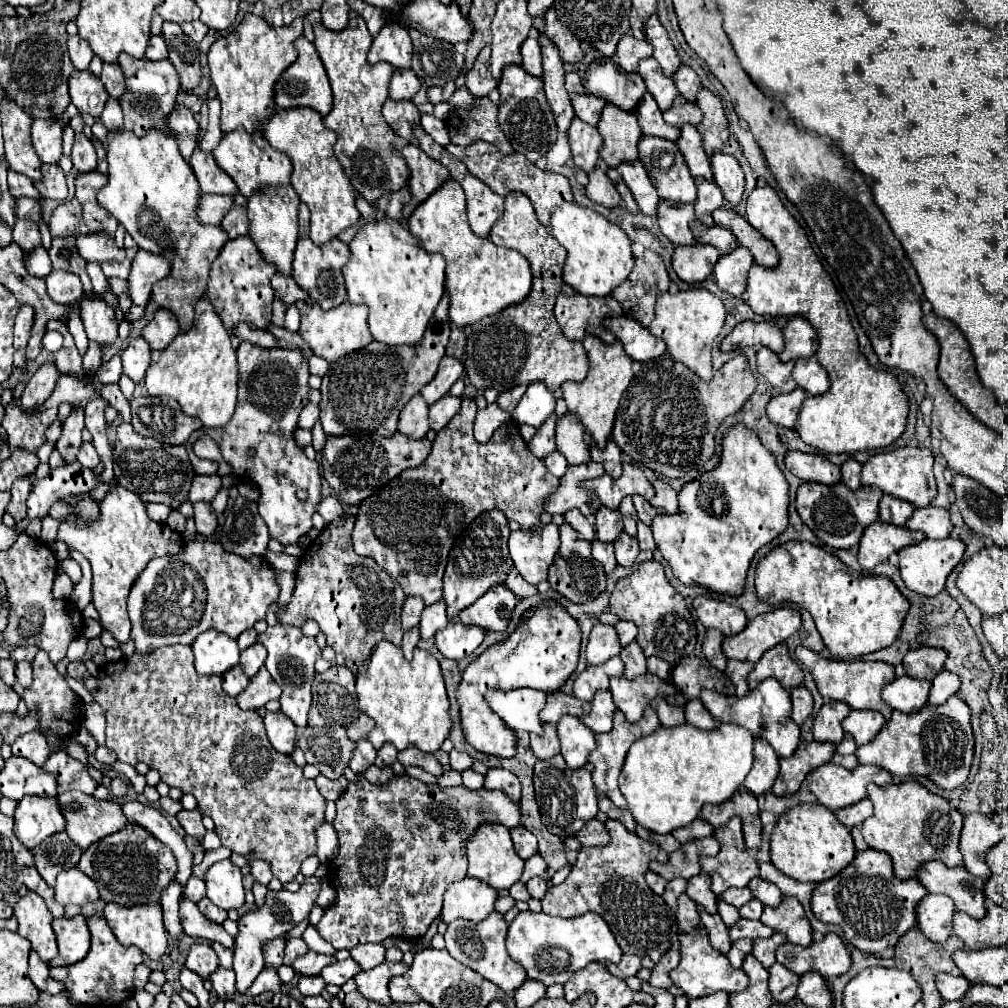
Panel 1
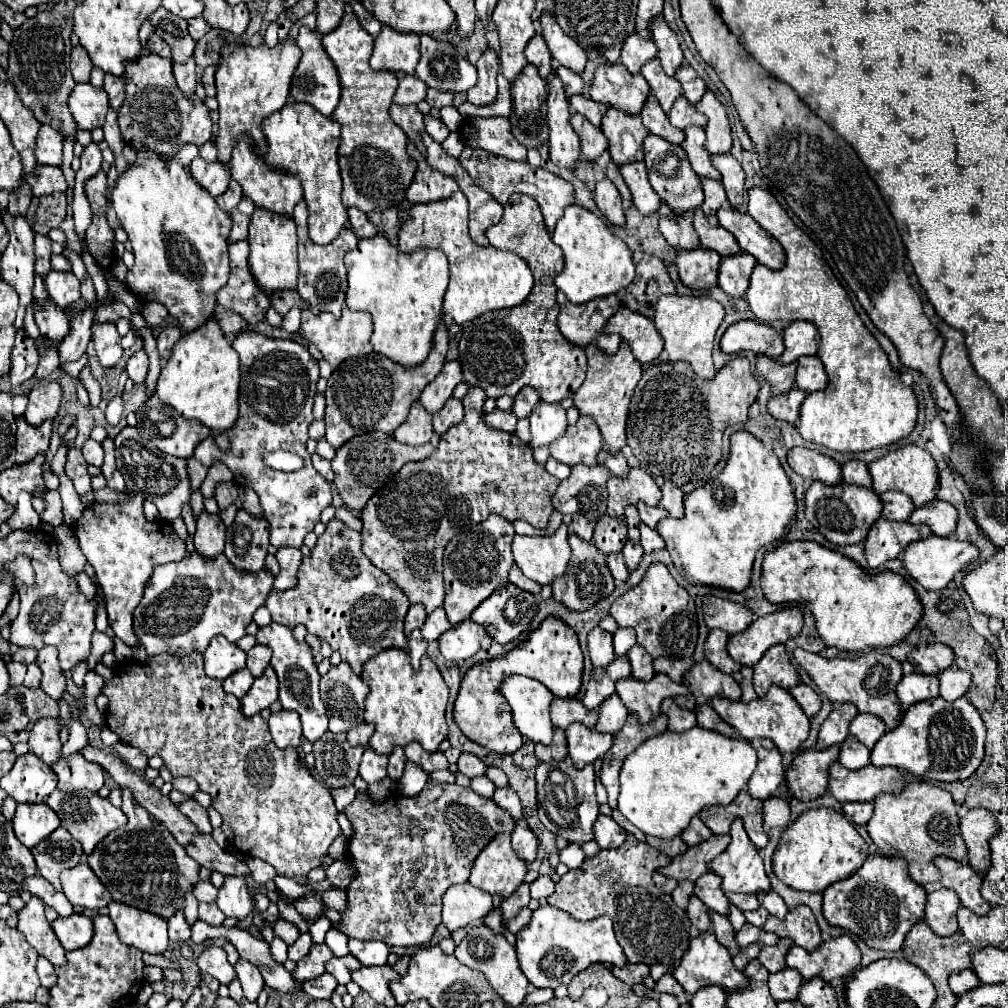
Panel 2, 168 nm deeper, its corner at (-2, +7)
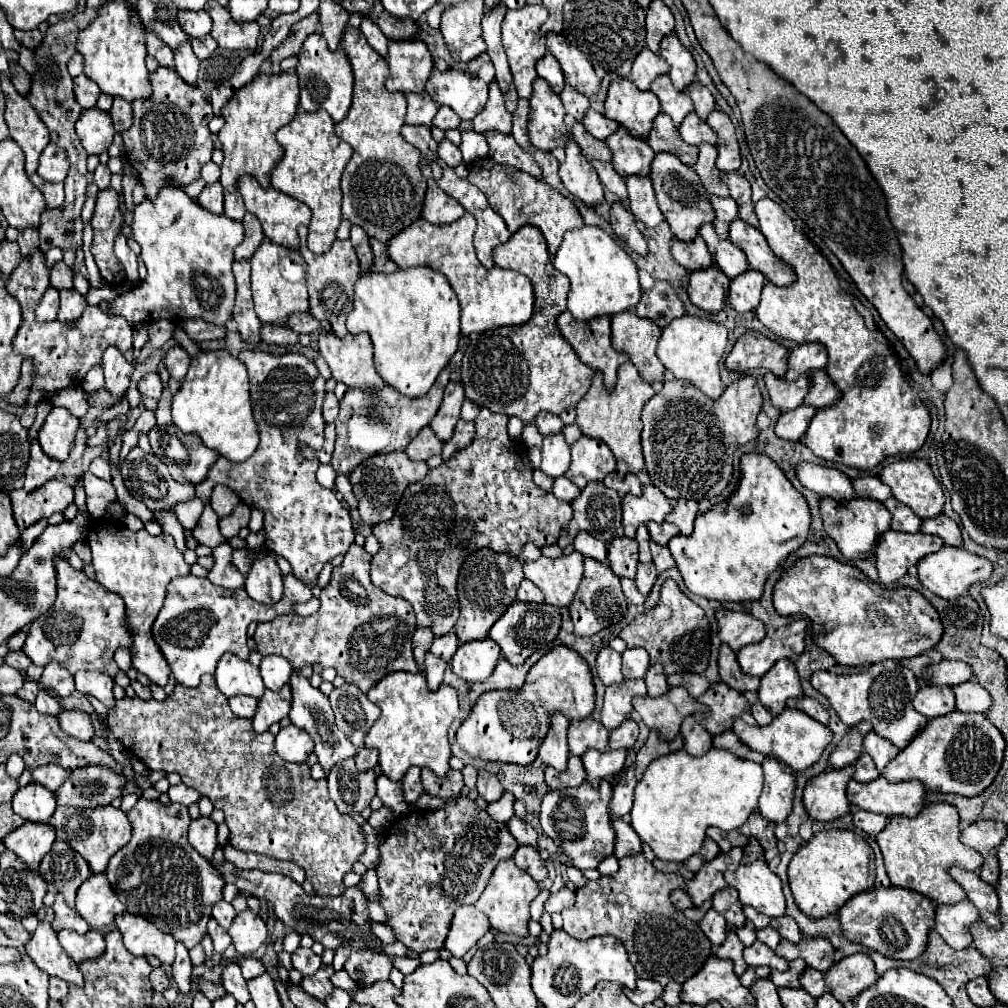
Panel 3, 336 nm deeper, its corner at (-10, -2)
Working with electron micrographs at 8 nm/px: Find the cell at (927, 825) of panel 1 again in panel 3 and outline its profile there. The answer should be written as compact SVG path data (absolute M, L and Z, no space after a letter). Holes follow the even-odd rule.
M932 803L916 817L890 817L886 827L876 835L876 843L880 845L890 883L918 891L938 905L958 903L966 897L964 889L948 875L950 867L956 865L976 871L982 865L980 853L960 841L958 811L950 803Z

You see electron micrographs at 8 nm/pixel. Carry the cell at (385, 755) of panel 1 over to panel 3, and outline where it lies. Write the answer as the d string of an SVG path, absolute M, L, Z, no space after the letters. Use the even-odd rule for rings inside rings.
M420 767L408 769L408 773L402 779L402 791L404 791L404 801L412 803L418 799L422 793L422 783L420 783Z

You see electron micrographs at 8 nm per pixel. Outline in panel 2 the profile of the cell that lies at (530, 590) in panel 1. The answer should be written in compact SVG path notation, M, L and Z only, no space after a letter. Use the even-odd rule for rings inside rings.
M514 564L512 570L510 570L510 584L518 586L518 588L522 588L522 590L528 590L528 592L532 592L532 594L538 594L538 592L540 592L540 586L538 586L536 582L528 580L528 578L520 572L520 568L518 568L516 564Z

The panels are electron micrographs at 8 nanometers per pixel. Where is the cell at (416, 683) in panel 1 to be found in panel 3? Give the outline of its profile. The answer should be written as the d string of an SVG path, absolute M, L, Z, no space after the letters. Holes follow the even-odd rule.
M392 673L378 681L370 691L368 699L374 701L382 713L368 731L364 743L366 747L376 747L380 751L380 769L392 781L400 781L408 767L428 767L436 775L444 777L450 769L448 759L450 743L448 743L448 727L458 715L458 697L456 689L450 685L440 685L438 691L430 691L426 687L424 673Z

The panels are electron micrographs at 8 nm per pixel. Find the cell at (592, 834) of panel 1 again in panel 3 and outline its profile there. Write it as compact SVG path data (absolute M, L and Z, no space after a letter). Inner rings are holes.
M614 817L614 819L612 819L612 827L614 827L614 831L616 831L614 855L616 855L618 859L622 859L622 857L626 857L626 855L636 855L636 853L642 851L642 849L640 849L642 841L640 841L640 837L636 835L636 831L630 827L628 821L624 821L624 819L620 819L620 817Z

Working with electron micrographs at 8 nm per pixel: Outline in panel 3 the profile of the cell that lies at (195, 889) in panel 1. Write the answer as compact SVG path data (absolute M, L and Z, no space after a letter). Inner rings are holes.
M218 901L218 903L214 905L214 909L212 909L212 917L214 917L214 919L220 923L220 927L224 927L224 929L230 927L234 915L236 915L236 909L234 909L230 903L226 903L226 901Z

